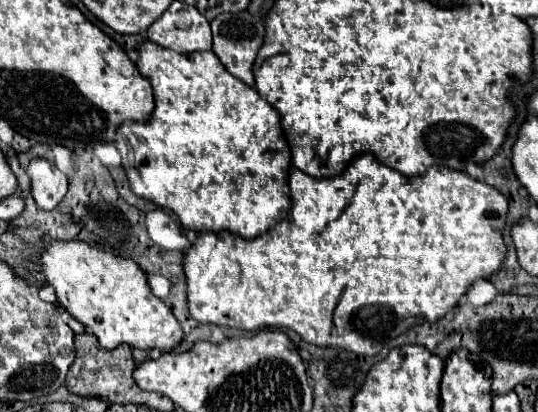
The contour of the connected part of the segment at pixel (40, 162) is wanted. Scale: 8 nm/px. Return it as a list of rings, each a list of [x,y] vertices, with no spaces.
[[[44,157],[30,159],[26,173],[32,183],[32,197],[42,209],[54,209],[68,191],[66,175]]]

